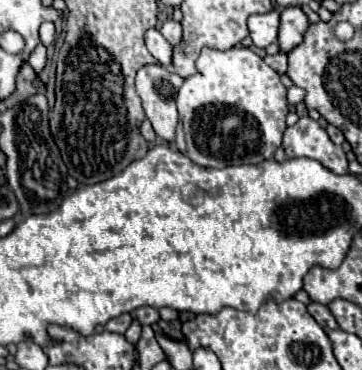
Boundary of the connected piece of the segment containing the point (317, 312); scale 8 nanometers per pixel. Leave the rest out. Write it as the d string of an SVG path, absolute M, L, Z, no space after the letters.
M309 303L309 305L307 305L307 311L309 311L309 315L311 315L321 327L337 329L337 321L335 321L335 317L333 317L333 313L329 311L327 305L321 305L321 303Z

